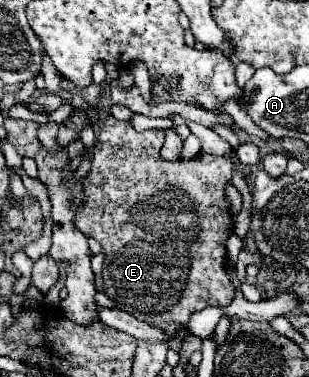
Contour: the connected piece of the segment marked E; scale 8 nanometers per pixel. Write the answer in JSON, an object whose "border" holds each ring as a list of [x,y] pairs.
{"border":[[[112,114],[102,122],[98,136],[96,136],[96,144],[92,148],[92,168],[88,172],[88,176],[82,182],[82,192],[84,192],[84,200],[80,210],[76,212],[76,228],[84,234],[84,236],[92,236],[100,242],[102,252],[104,252],[104,268],[102,268],[102,280],[104,280],[104,294],[116,304],[116,308],[120,310],[128,310],[132,316],[164,330],[164,334],[170,338],[172,334],[176,334],[178,328],[184,328],[190,320],[190,316],[198,310],[204,310],[208,306],[228,306],[234,298],[234,286],[228,280],[228,274],[224,270],[226,264],[226,238],[232,232],[232,220],[230,220],[230,212],[228,212],[228,202],[224,196],[224,184],[230,182],[232,178],[232,166],[234,162],[230,158],[222,158],[222,156],[212,156],[212,154],[198,154],[192,160],[176,160],[176,162],[166,162],[158,156],[160,148],[164,144],[164,132],[162,130],[144,130],[138,132],[134,130],[132,122],[124,122],[114,118]]]}

